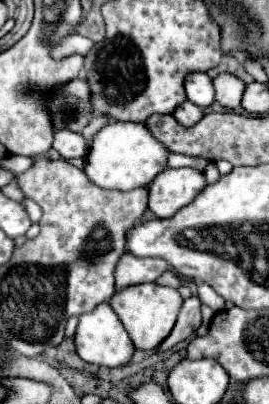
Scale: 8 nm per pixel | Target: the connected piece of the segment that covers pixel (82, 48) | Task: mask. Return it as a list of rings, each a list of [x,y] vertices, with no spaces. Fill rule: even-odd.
[[[75,33],[75,35],[69,35],[63,41],[59,41],[55,47],[51,47],[51,57],[63,59],[63,57],[69,57],[69,55],[87,55],[93,45],[95,43],[91,43],[91,39]]]

